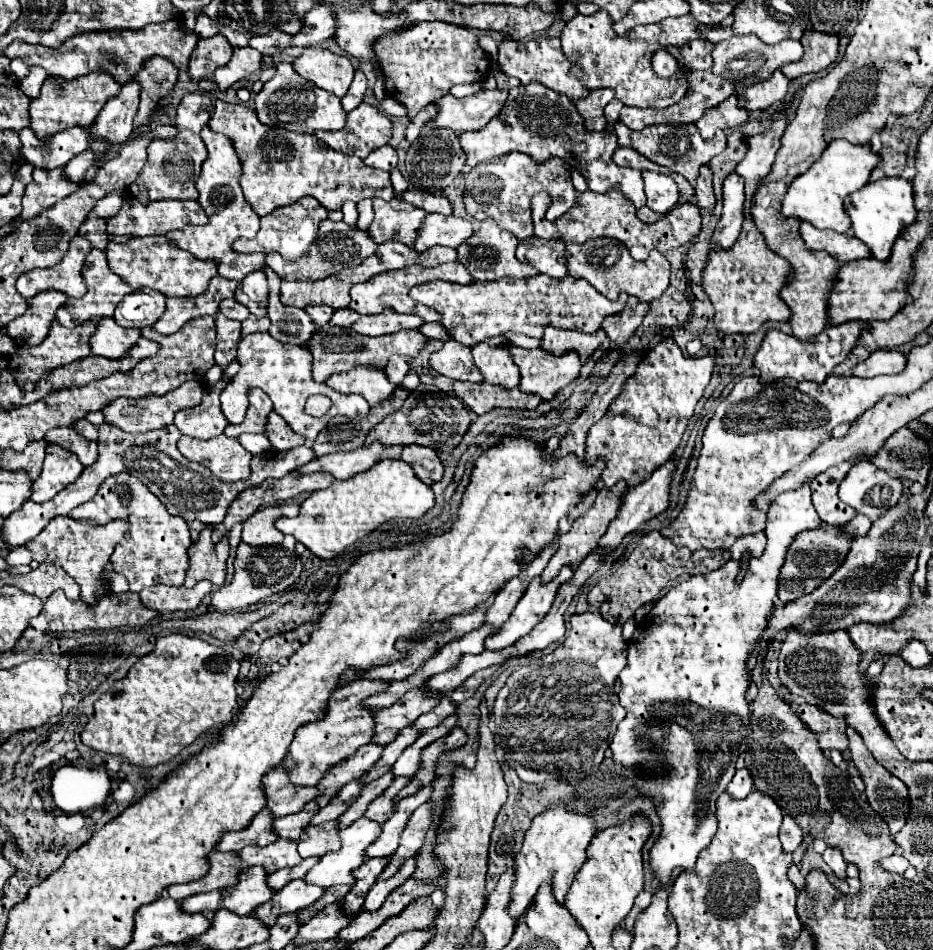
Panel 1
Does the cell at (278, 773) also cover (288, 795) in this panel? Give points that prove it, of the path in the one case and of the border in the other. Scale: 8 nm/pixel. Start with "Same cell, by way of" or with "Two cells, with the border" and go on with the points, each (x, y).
Same cell, by way of (273, 794)

